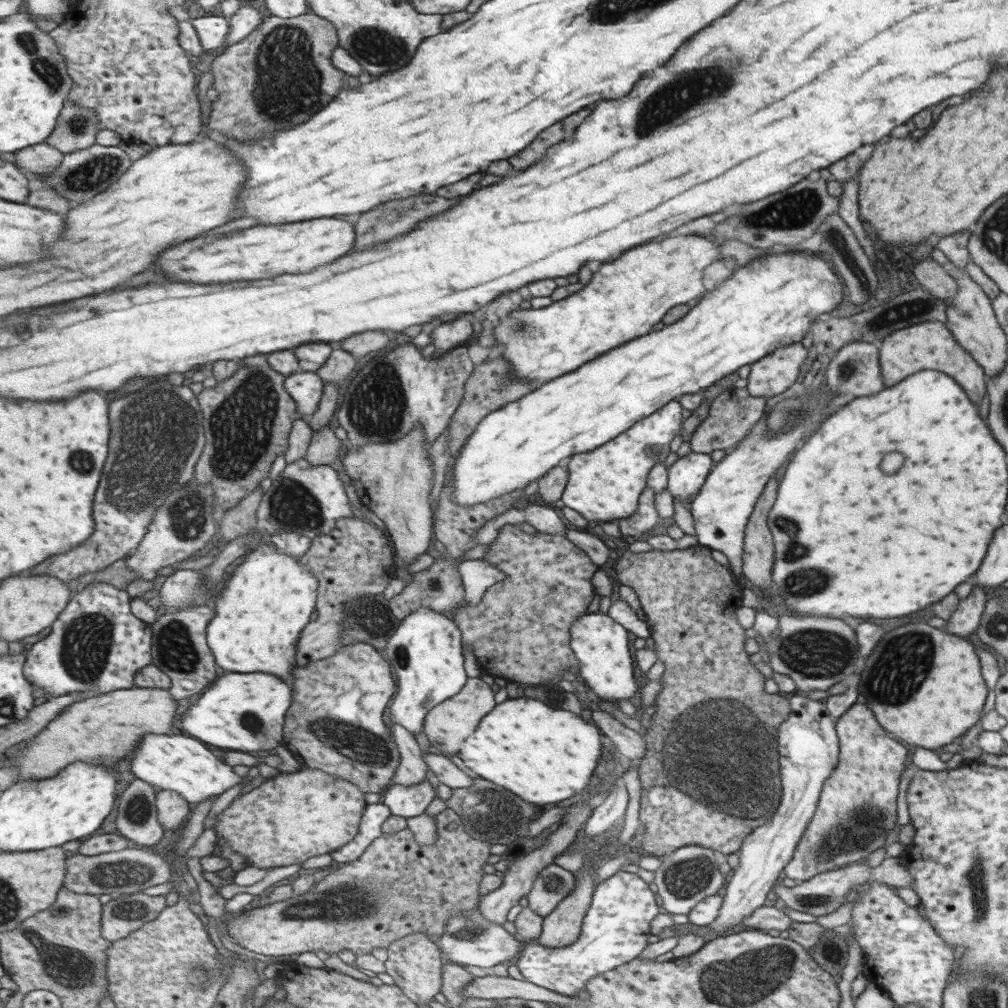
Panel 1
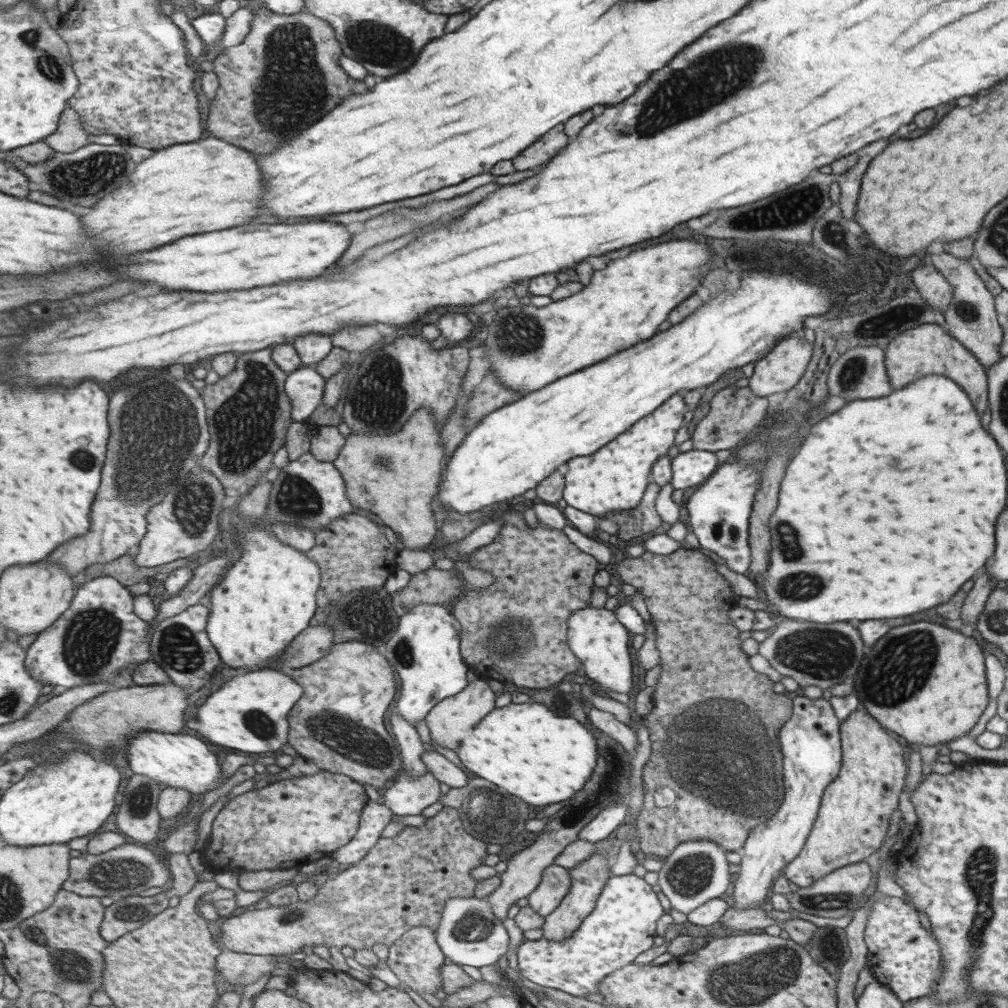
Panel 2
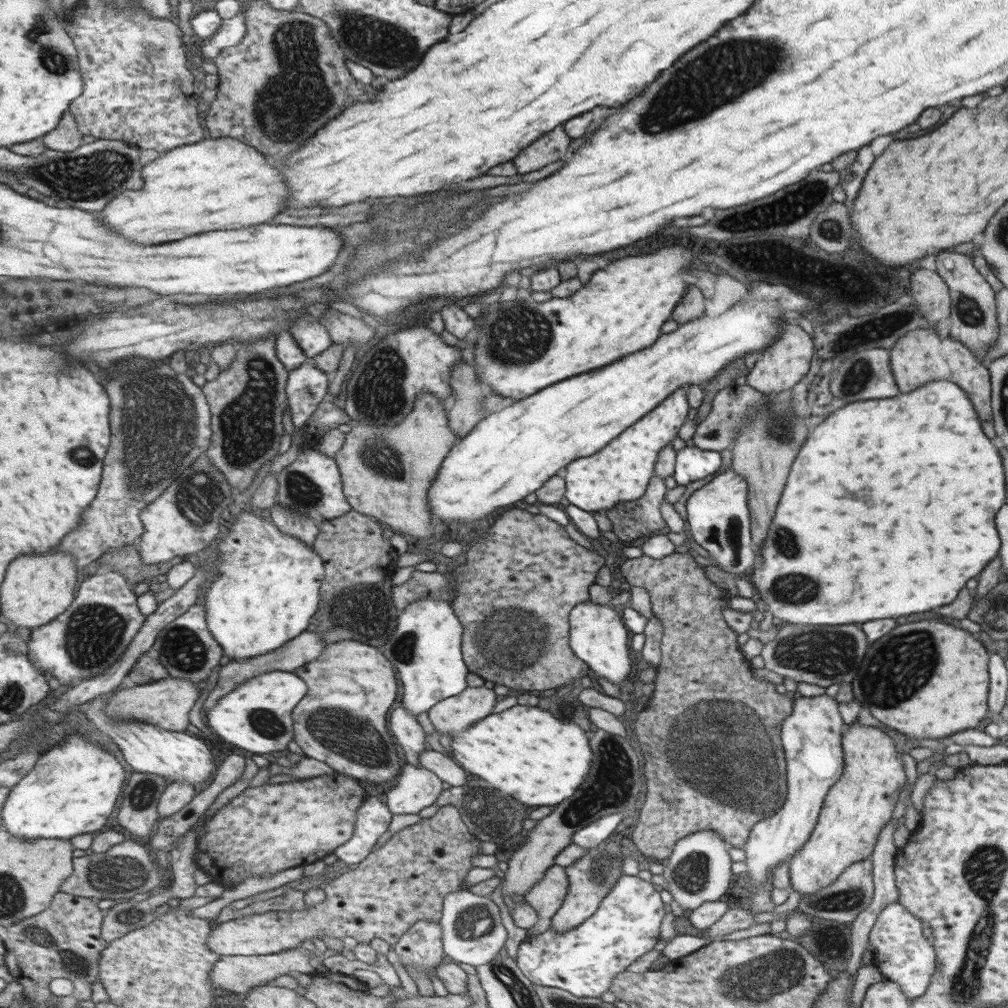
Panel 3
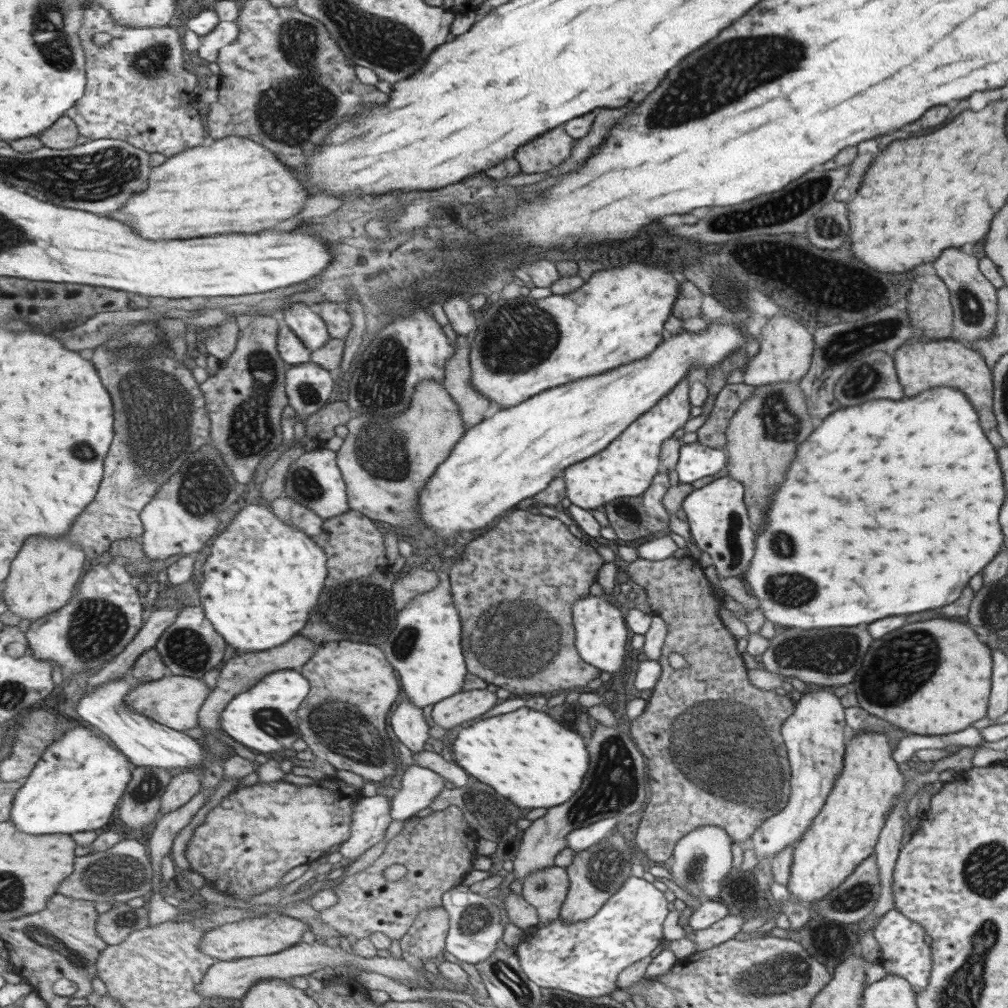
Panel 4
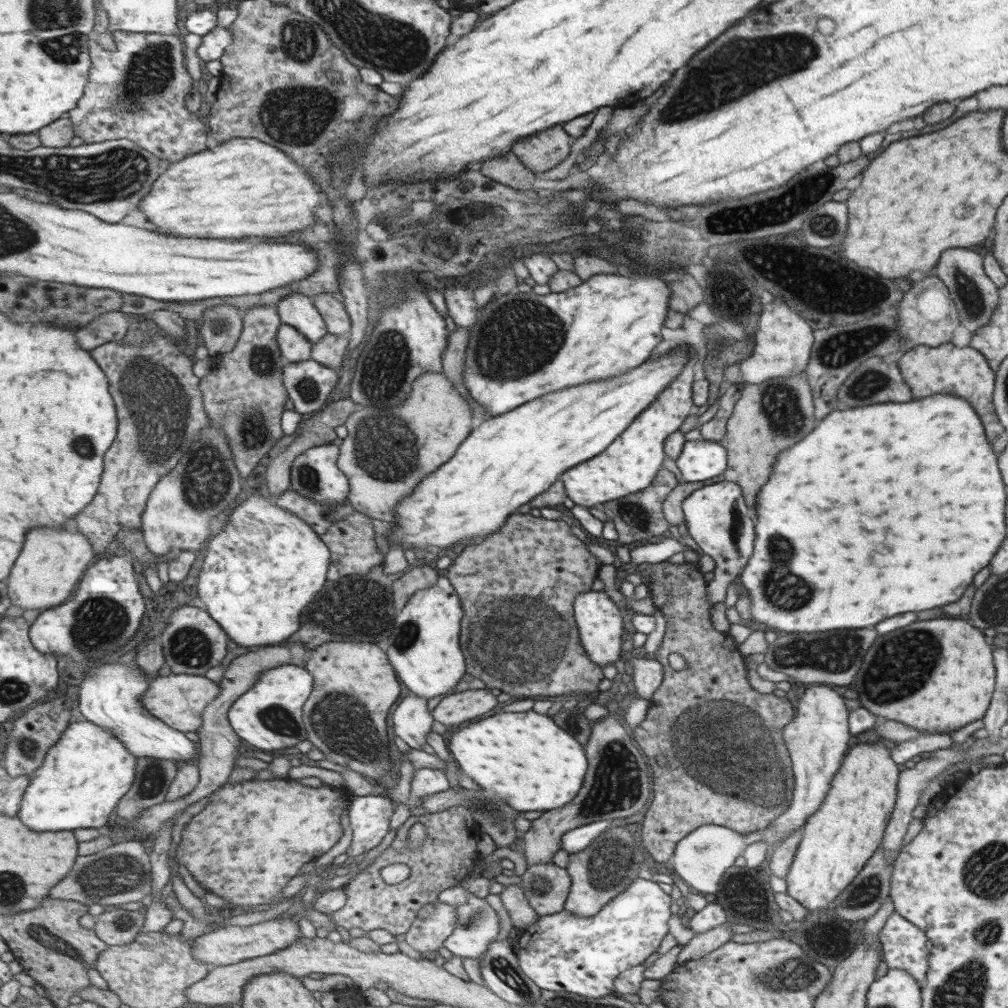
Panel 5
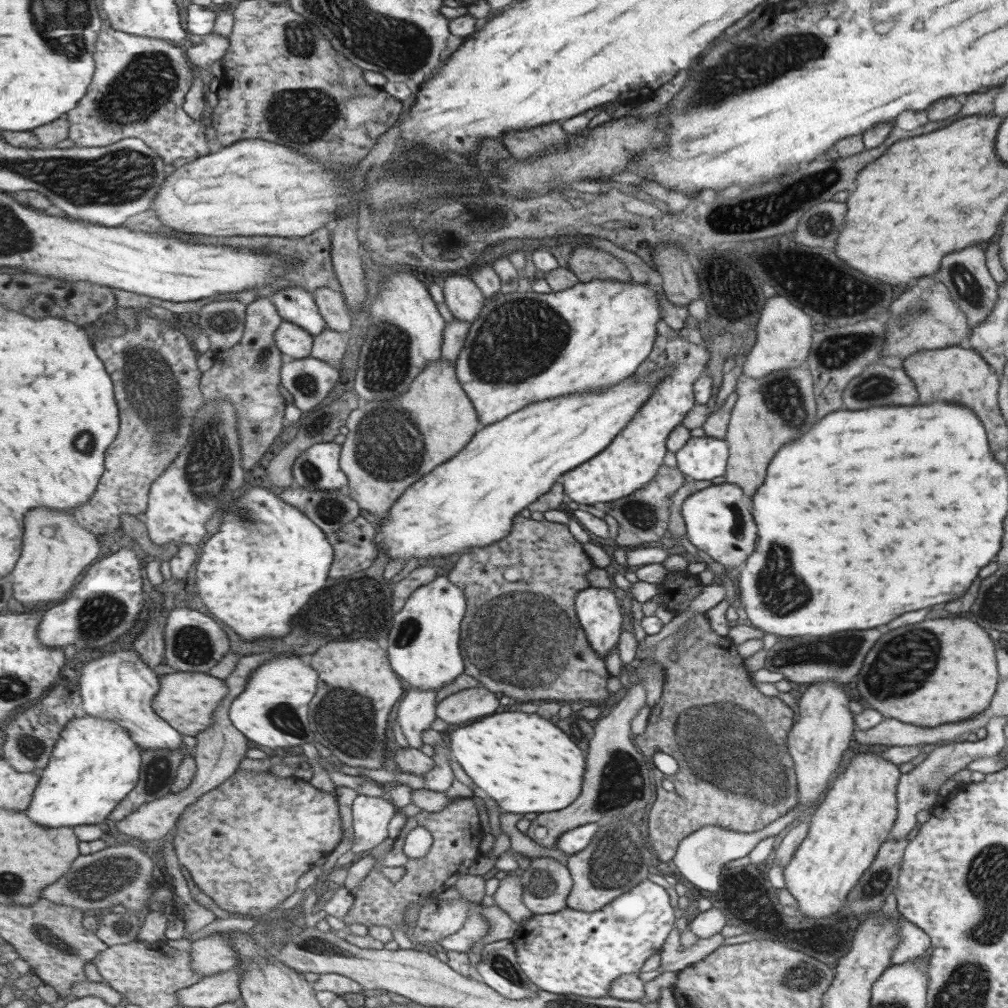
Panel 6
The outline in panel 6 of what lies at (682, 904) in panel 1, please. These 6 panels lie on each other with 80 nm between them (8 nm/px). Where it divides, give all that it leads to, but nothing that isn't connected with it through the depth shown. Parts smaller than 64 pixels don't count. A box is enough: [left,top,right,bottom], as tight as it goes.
[671,810,797,892]

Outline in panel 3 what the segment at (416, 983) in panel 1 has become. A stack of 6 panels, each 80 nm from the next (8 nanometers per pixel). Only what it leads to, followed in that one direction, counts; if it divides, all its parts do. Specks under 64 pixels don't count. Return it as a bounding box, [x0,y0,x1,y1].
[391,920,445,975]

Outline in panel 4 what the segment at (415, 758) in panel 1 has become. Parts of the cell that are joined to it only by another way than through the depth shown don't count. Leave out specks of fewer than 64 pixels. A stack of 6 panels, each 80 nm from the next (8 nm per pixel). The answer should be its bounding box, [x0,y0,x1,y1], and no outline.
[390,699,428,754]

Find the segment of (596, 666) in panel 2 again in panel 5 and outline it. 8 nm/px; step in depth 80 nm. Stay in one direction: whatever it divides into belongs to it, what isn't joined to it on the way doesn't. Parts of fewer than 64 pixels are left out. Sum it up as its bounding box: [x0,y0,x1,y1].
[573,591,621,666]

